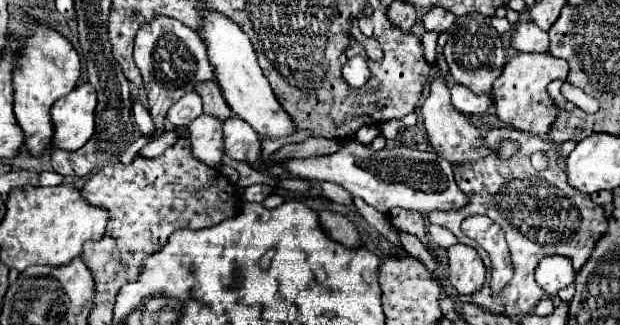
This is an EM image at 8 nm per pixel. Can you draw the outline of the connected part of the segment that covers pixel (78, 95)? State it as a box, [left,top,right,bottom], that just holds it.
[51,83,97,151]

